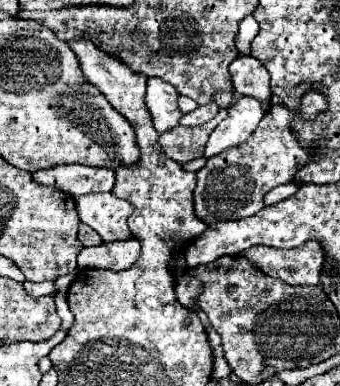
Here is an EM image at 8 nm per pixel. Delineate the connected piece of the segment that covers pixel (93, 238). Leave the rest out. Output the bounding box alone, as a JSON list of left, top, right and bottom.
[78,224,100,246]

